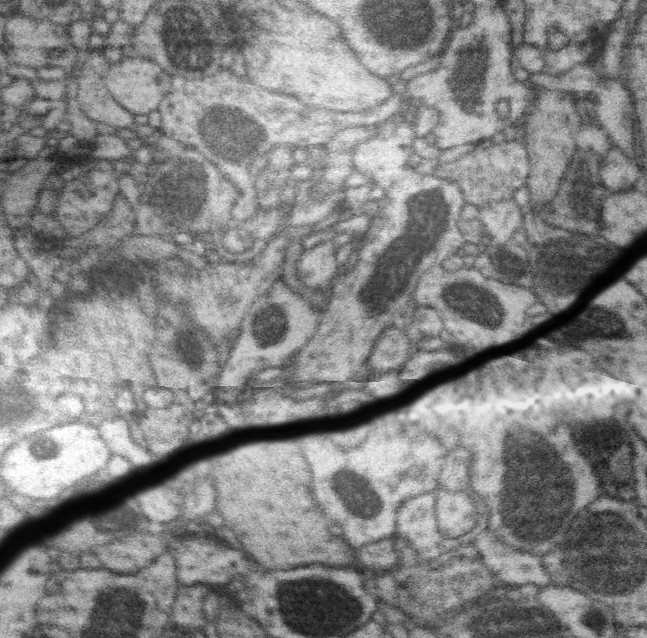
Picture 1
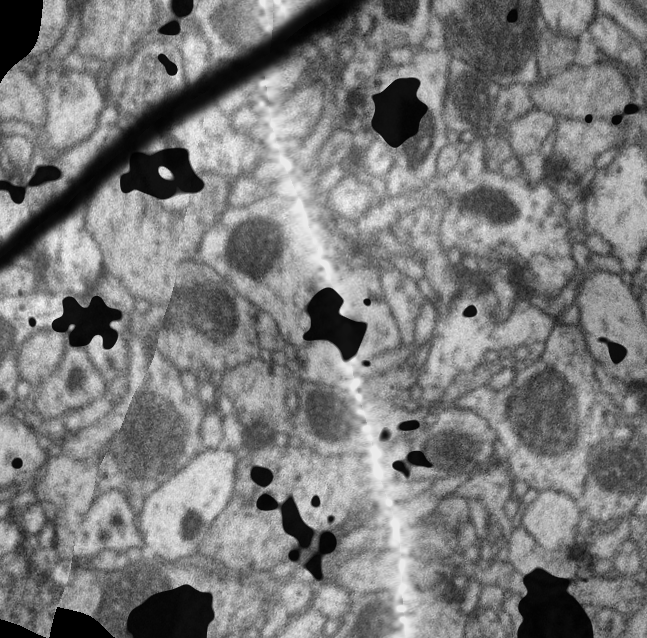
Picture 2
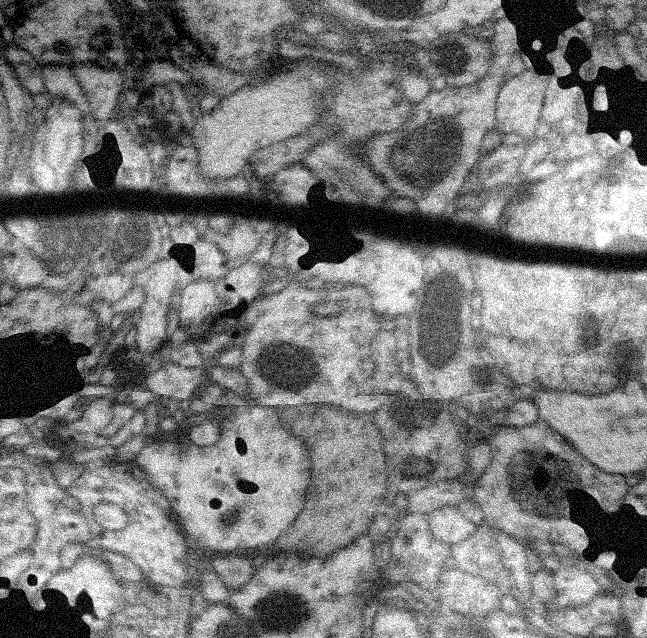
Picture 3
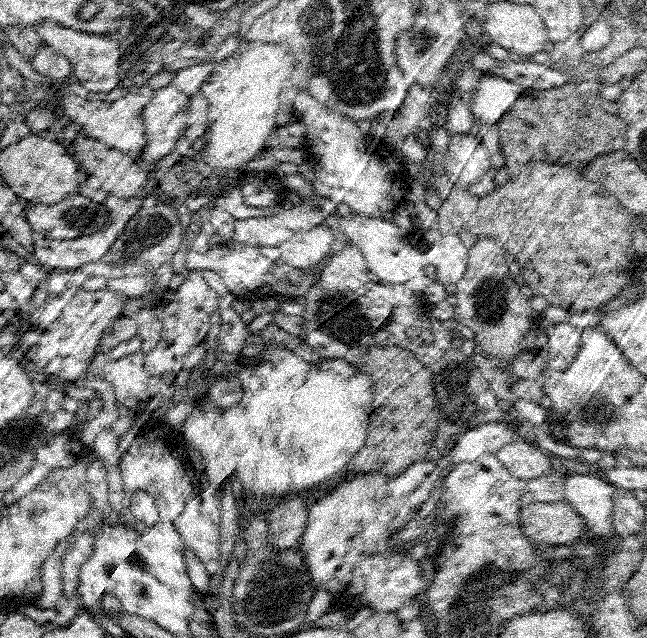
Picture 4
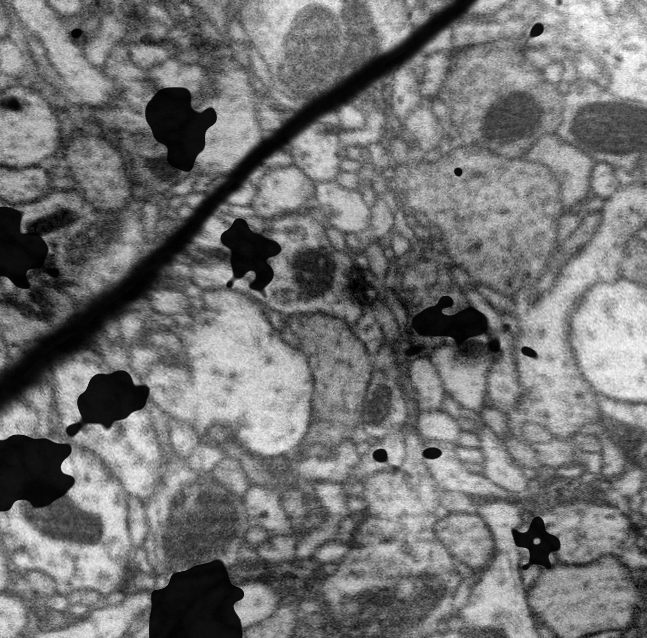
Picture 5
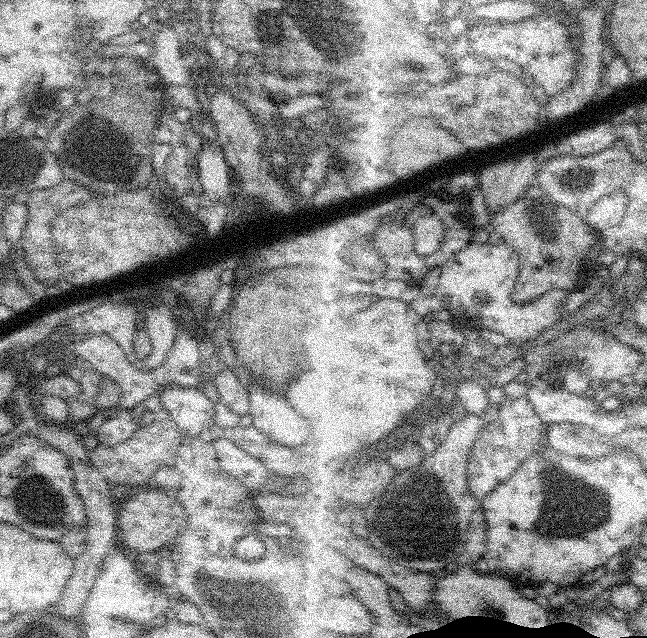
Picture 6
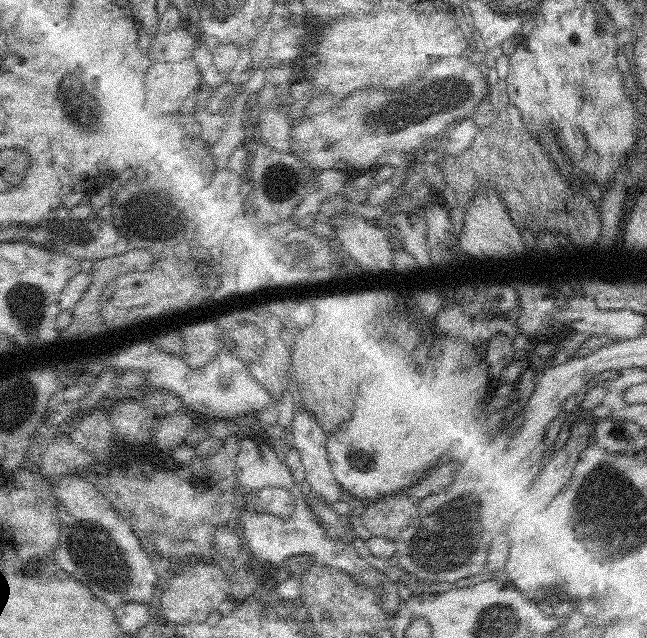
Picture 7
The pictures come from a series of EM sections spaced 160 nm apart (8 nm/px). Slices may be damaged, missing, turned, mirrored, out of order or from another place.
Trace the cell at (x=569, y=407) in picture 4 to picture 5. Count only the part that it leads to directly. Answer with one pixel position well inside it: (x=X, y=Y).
(x=559, y=400)

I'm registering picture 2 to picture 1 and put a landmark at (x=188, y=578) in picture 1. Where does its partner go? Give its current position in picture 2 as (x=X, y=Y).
(x=40, y=292)

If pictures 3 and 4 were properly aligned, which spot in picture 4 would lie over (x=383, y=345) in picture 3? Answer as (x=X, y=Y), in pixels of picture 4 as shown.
(x=445, y=317)

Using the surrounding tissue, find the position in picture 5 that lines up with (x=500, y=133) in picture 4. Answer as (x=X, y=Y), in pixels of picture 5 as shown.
(x=454, y=90)

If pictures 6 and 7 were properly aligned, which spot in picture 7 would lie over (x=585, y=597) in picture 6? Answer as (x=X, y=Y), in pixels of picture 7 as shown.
(x=609, y=609)

